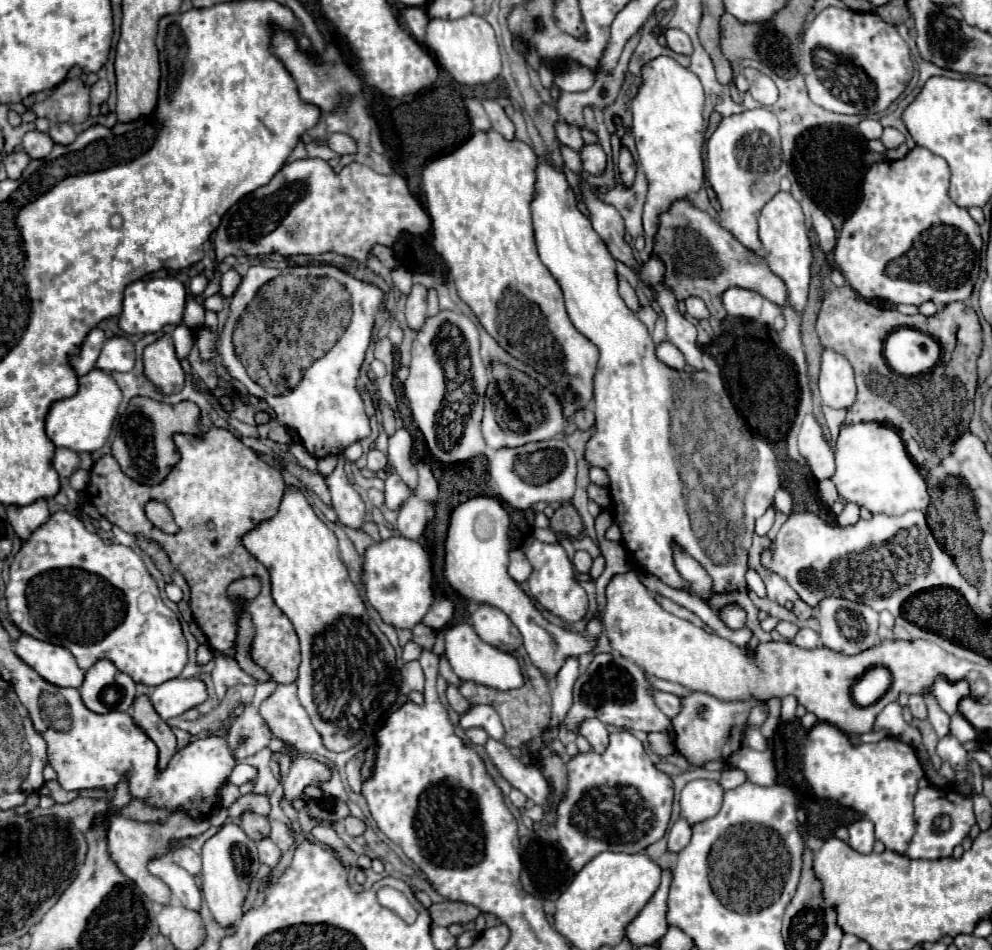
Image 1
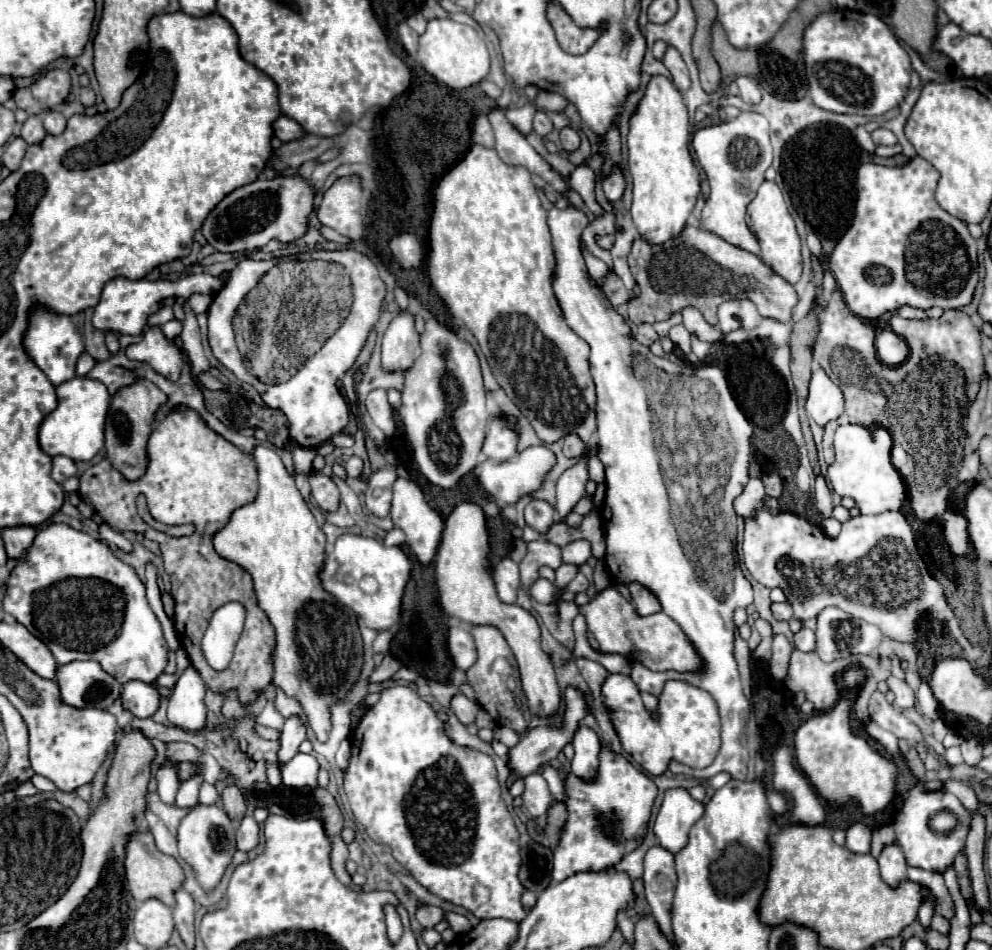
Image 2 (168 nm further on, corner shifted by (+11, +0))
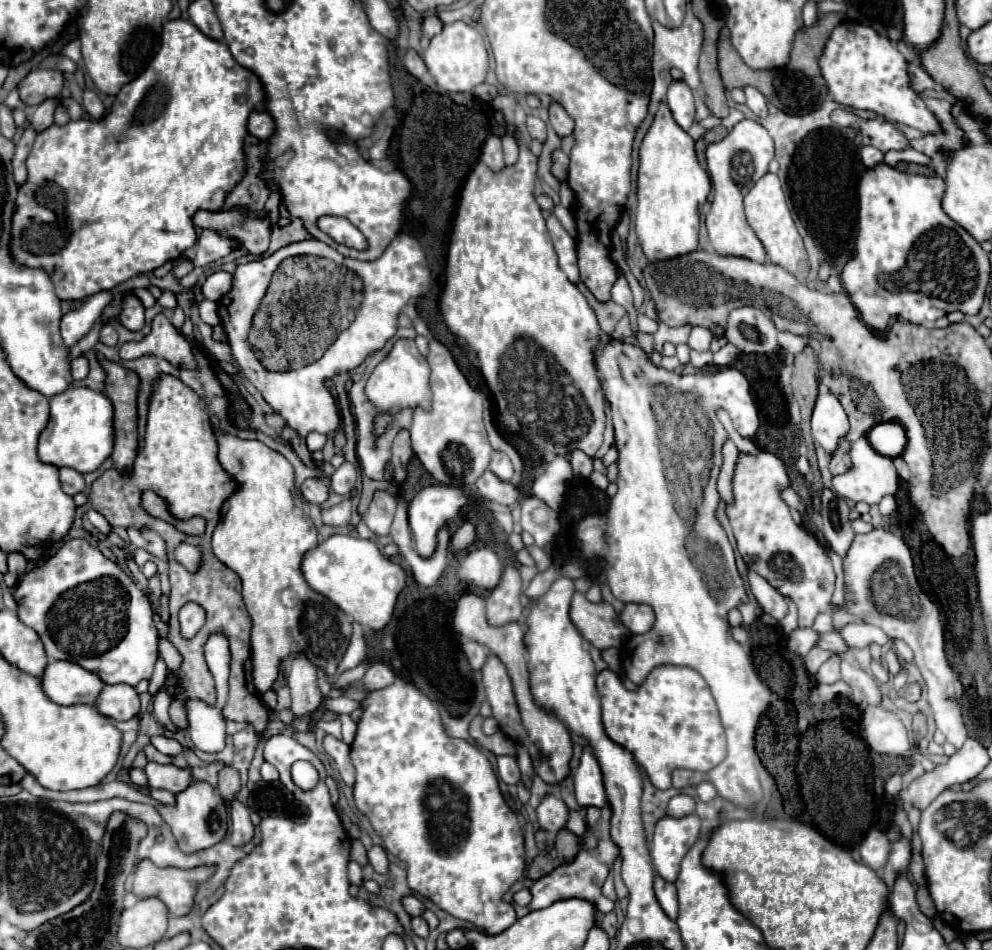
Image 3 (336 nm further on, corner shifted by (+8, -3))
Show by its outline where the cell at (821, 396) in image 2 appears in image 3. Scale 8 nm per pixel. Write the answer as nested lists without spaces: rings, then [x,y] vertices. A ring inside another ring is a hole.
[[[820,386],[820,394],[812,412],[812,436],[824,446],[828,454],[834,452],[838,440],[848,432],[848,418],[838,400],[826,386]]]

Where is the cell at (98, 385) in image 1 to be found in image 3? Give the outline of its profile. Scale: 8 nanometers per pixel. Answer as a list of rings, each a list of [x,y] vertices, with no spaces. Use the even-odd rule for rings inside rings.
[[[68,388],[50,398],[50,422],[40,434],[38,458],[54,466],[94,472],[112,452],[112,402],[92,388]]]

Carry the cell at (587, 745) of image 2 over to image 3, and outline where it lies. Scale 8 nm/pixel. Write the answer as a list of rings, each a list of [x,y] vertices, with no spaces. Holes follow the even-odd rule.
[[[584,748],[580,766],[574,772],[574,790],[580,806],[604,806],[606,804],[606,788],[600,764],[592,750]]]

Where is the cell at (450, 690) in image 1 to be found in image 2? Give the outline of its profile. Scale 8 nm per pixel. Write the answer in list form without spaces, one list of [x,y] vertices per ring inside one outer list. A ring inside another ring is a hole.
[[[455,695],[453,701],[451,701],[451,709],[455,713],[455,717],[463,723],[463,725],[469,725],[475,721],[475,715],[477,715],[477,705],[473,701],[469,701],[465,695]]]

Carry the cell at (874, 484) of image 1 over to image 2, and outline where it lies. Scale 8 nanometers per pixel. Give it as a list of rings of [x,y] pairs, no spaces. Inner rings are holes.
[[[841,425],[835,431],[835,457],[837,459],[829,467],[829,473],[827,473],[829,487],[841,497],[853,497],[857,507],[865,515],[877,515],[883,511],[899,511],[905,501],[905,483],[903,483],[901,475],[897,473],[897,469],[893,469],[891,459],[889,459],[889,451],[891,451],[891,437],[887,431],[883,431],[883,429],[871,431],[863,425]]]

